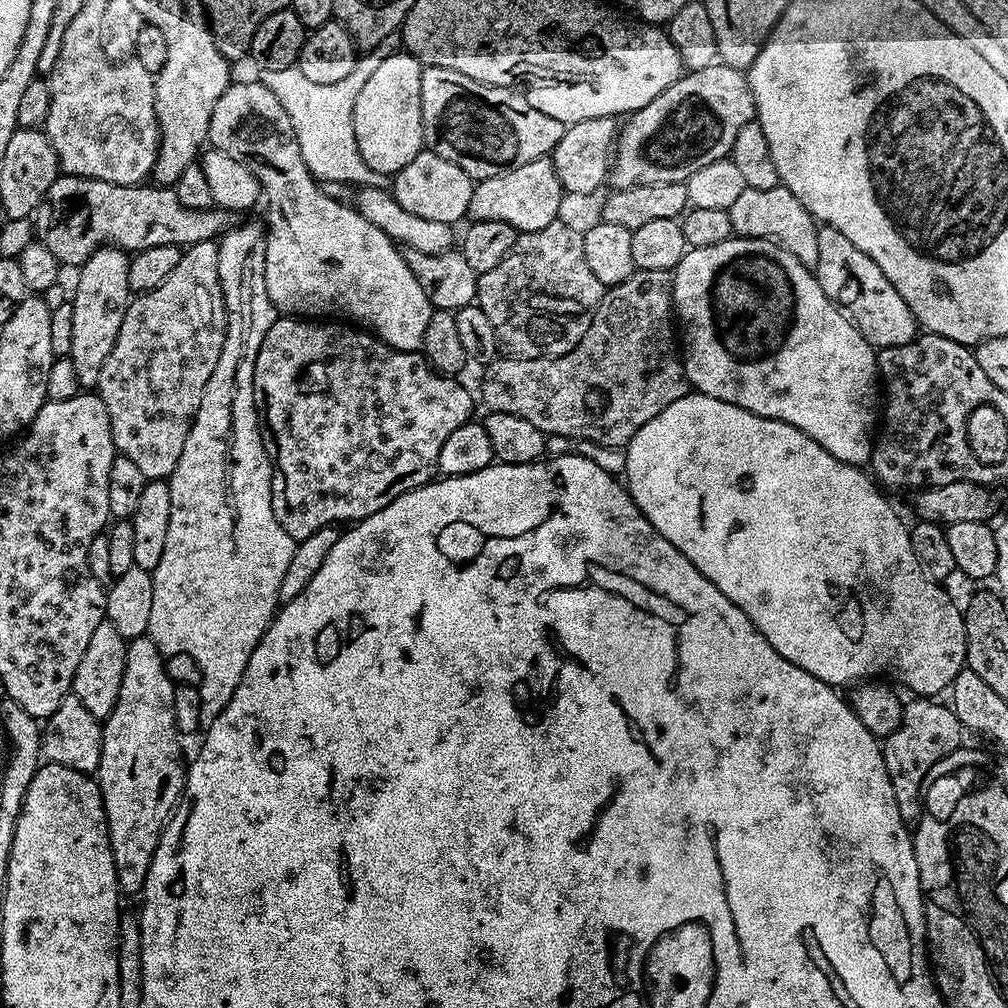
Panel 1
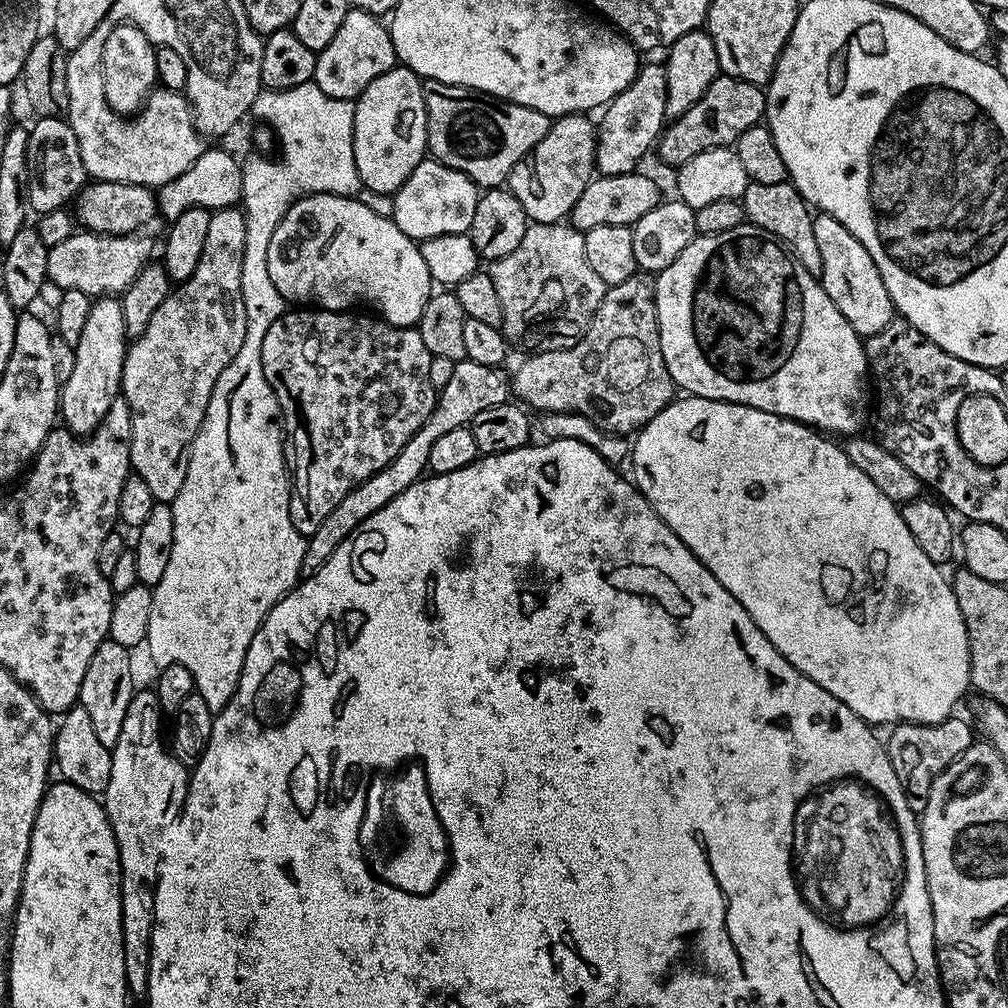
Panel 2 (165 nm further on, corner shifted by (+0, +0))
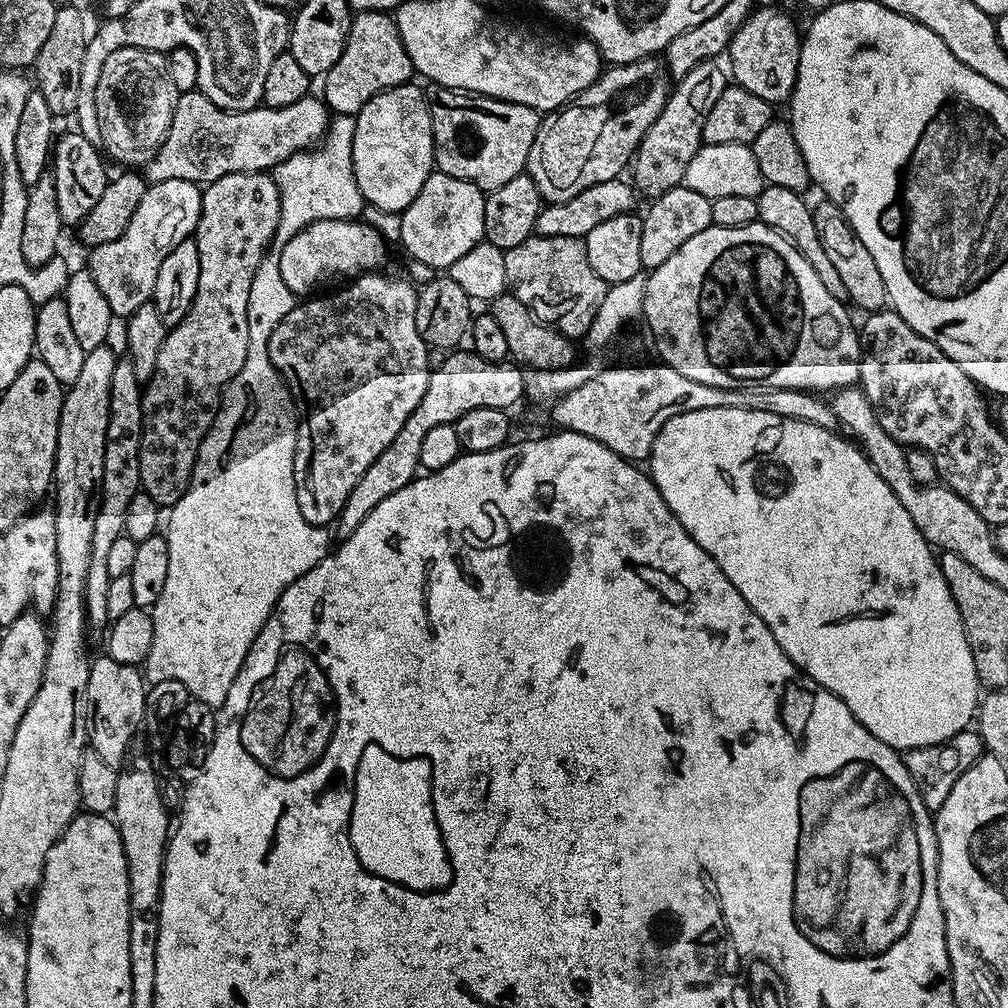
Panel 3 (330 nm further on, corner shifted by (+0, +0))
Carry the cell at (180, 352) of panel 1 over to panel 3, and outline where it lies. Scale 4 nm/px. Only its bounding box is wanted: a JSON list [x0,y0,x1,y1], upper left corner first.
[138,172,280,506]

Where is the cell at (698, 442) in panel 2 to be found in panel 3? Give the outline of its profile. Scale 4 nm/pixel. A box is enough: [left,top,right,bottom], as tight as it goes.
[651,410,982,750]

